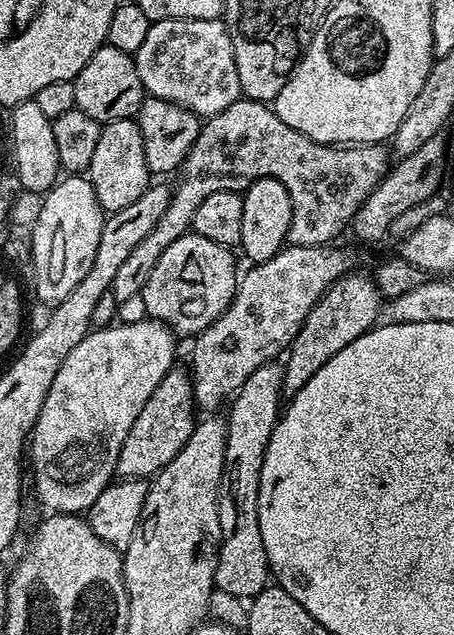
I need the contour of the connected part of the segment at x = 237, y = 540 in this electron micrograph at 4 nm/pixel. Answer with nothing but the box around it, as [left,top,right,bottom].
[214,360,284,600]

